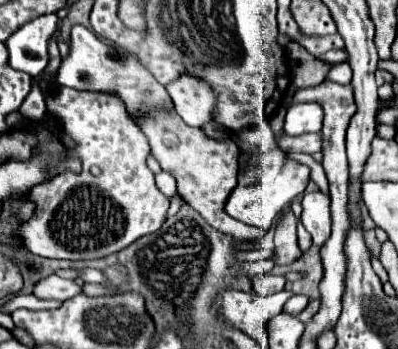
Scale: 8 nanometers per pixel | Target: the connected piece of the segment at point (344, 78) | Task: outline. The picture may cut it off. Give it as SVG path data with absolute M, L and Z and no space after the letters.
M348 61L332 65L330 71L326 73L326 81L334 81L334 83L340 83L340 85L350 83L350 79L352 79L352 69L350 69Z

